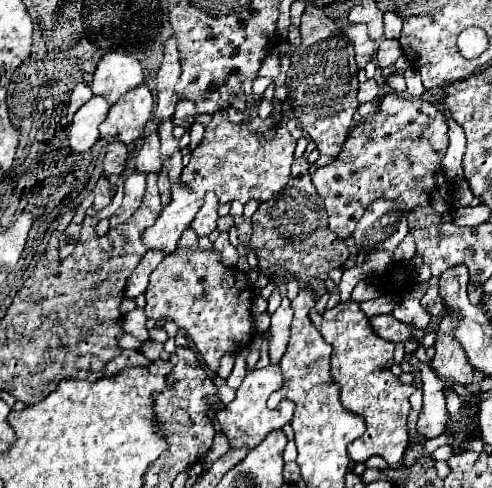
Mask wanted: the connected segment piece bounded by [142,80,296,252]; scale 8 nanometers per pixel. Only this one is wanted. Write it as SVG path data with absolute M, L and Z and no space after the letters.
M246 80L246 84L242 86L248 106L246 118L242 122L230 122L228 112L212 114L212 122L206 126L200 146L194 148L190 164L182 170L178 184L172 184L172 202L164 206L156 224L150 226L142 236L142 242L152 250L158 248L158 250L174 252L182 232L194 220L208 190L216 192L220 204L234 200L240 200L242 204L246 204L248 200L266 202L276 192L280 192L290 180L290 166L294 162L292 154L296 148L296 140L286 128L288 118L282 116L282 120L276 122L270 114L266 120L262 120L258 116L260 100L252 98L252 82Z

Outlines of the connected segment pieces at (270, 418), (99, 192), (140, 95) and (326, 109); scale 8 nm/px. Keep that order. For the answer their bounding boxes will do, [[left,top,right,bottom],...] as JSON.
[[216,366,295,450],[94,176,114,210],[100,84,154,144],[278,6,358,156]]

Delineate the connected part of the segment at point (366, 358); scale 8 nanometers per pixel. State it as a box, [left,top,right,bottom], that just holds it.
[320,302,416,464]

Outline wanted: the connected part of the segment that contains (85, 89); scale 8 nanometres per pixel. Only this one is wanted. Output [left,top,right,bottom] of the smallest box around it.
[68,84,94,120]

